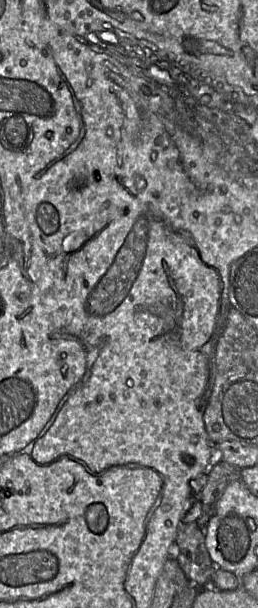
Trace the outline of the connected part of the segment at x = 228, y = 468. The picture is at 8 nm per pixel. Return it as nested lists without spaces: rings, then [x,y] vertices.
[[[218,458],[210,469],[208,483],[202,496],[202,514],[196,523],[206,535],[207,521],[214,515],[216,505],[226,487],[233,481],[241,479],[241,469]]]

